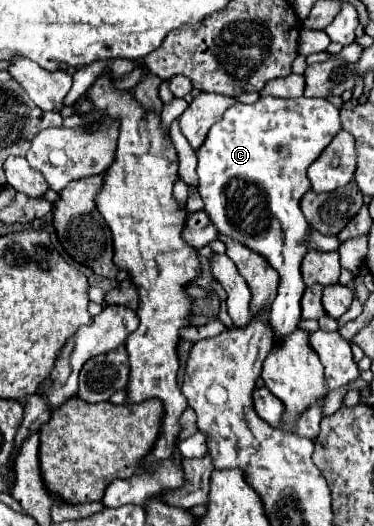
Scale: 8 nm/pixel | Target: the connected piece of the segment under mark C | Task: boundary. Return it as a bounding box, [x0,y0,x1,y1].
[197,97,341,343]

